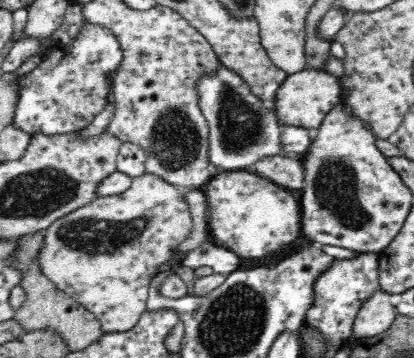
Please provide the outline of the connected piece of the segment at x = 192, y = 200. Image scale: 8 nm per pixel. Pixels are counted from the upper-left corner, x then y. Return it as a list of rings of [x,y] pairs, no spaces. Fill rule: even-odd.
[[[200,187],[183,189],[182,198],[188,204],[194,222],[193,232],[179,247],[179,251],[185,254],[191,249],[198,247],[202,242],[208,241],[207,232],[209,231],[209,224],[207,223],[206,217],[207,197]]]

